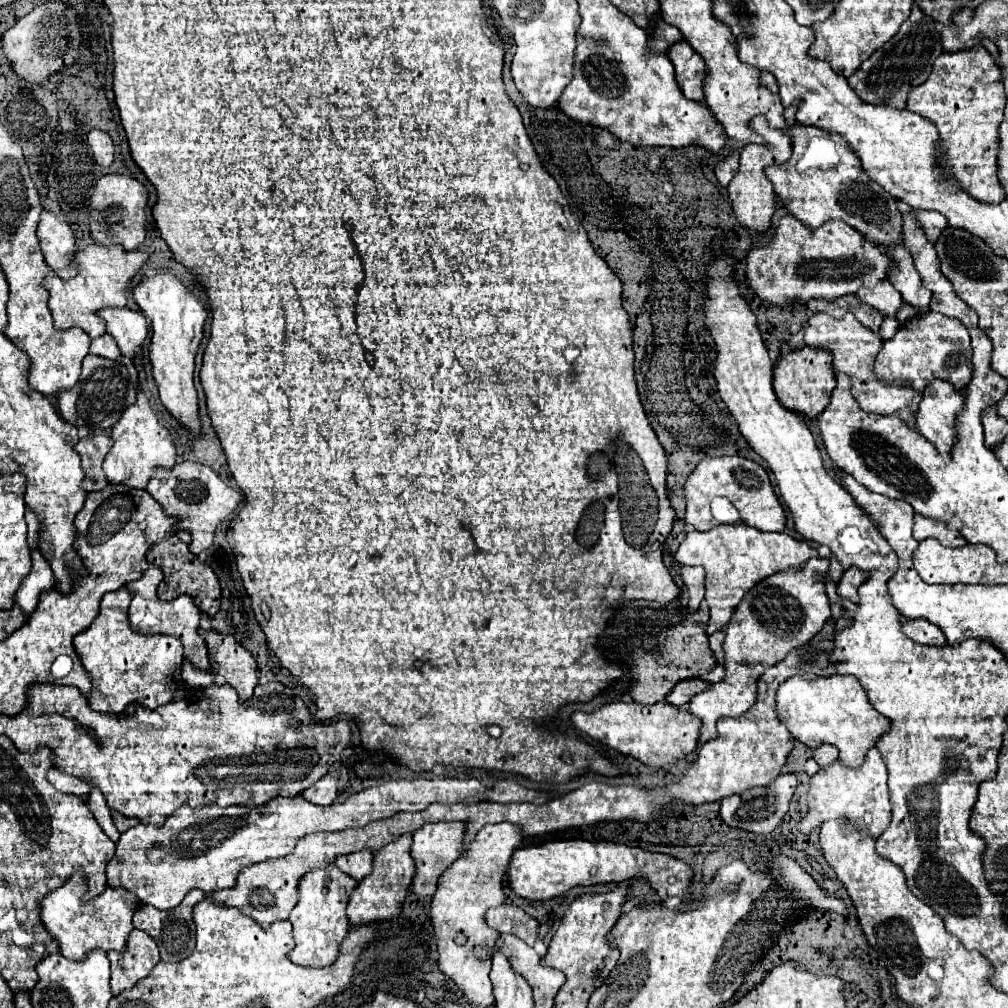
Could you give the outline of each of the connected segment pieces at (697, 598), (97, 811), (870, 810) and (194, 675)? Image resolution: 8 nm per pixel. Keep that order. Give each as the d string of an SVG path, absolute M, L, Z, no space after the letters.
M683 566L681 568L681 578L683 578L683 584L685 584L687 592L689 592L689 608L687 608L687 612L693 614L699 608L699 604L703 600L703 594L705 594L705 572L699 566L697 568Z
M91 786L91 794L89 794L89 810L93 812L93 816L95 816L95 820L99 822L99 826L103 828L103 832L113 840L113 842L117 842L119 840L119 832L117 832L117 828L115 828L115 824L113 824L113 820L111 820L111 810L109 810L109 806L105 804L105 800L103 800L103 794L97 790L97 788L93 788Z
M871 748L867 752L865 762L855 768L845 768L839 760L833 762L829 768L819 770L809 780L809 810L799 820L799 832L813 834L819 832L821 824L825 820L843 818L851 824L855 824L859 830L869 832L869 836L877 838L881 832L887 830L891 816L889 816L889 790L887 790L887 768L881 760L881 754L877 748Z
M185 658L185 660L183 660L183 680L185 680L187 686L193 688L193 690L205 690L205 688L213 682L213 674L211 674L211 672L197 670L197 668Z

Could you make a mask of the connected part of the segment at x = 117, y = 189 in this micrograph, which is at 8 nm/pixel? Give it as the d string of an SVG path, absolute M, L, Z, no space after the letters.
M107 174L103 176L91 196L91 236L101 246L121 244L125 250L135 250L145 240L145 206L149 200L147 188L131 176Z

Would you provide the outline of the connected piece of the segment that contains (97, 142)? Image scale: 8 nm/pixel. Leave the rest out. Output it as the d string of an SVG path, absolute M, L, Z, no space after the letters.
M91 130L89 132L89 146L93 150L95 162L103 168L109 168L113 158L115 158L115 148L113 148L113 142L111 142L109 134L105 134L101 130Z

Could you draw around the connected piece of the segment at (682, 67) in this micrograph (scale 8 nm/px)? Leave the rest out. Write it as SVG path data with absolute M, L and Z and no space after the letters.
M677 42L675 48L671 48L667 56L675 66L677 82L683 94L689 100L701 102L703 100L703 80L707 78L707 66L703 58L687 42Z

